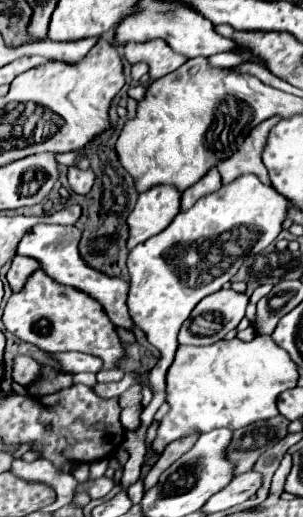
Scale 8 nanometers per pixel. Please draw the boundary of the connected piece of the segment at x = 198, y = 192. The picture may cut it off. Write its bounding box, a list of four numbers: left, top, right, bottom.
[180,168,220,210]

